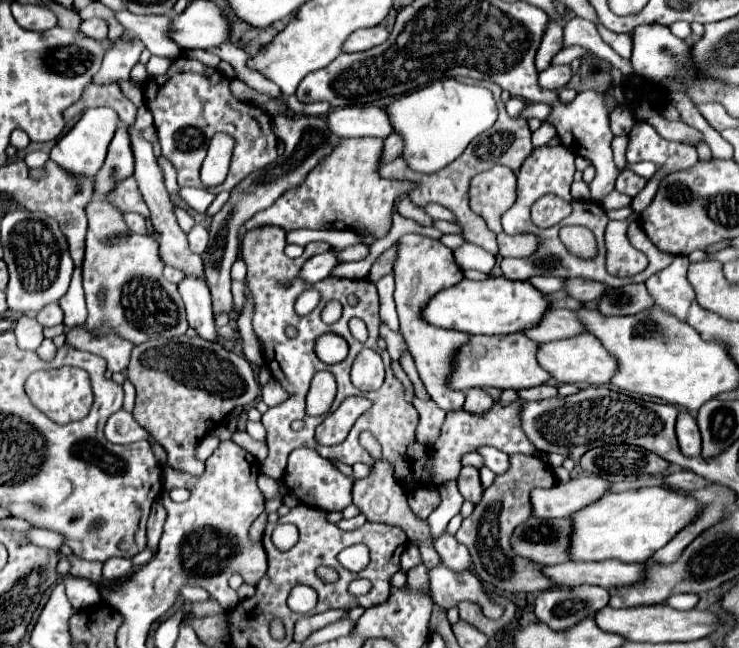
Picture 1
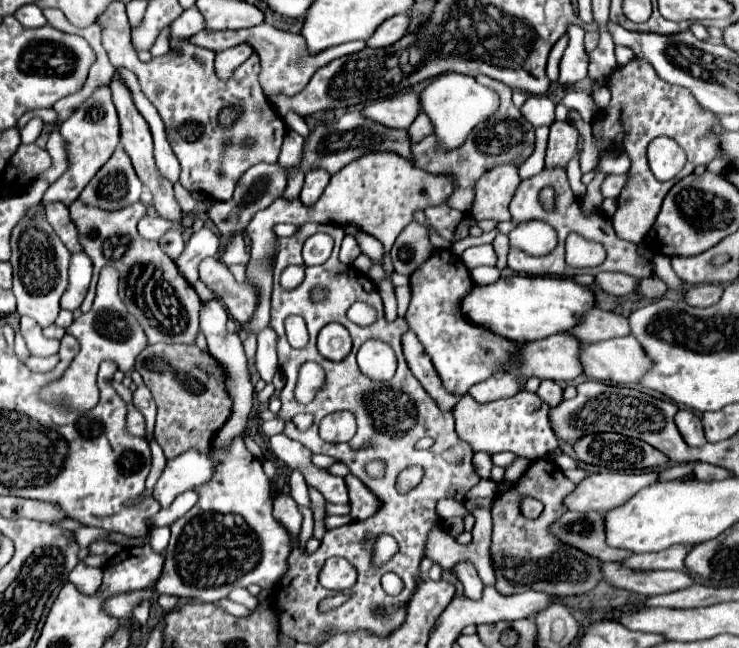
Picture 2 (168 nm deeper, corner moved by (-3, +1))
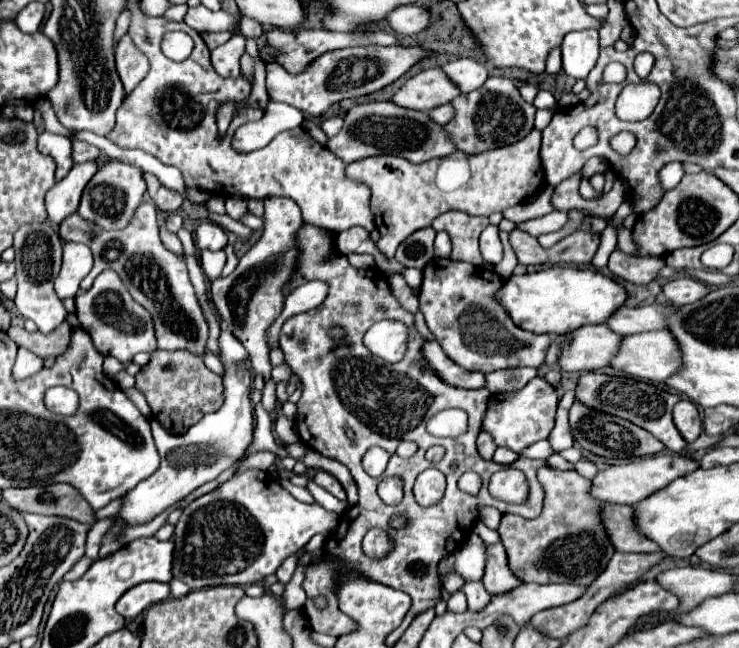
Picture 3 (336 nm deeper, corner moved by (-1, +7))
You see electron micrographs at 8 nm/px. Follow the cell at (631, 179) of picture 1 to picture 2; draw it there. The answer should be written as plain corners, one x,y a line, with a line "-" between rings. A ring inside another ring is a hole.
628,174
606,176
606,180
602,182
602,196
604,196
604,198
618,198
618,194
626,188
628,178
630,178

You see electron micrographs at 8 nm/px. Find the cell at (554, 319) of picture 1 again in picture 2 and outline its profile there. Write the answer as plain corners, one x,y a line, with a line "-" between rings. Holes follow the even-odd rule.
592,308
582,316
582,322
576,324
574,328
566,330
566,334
574,336
580,342
590,344
590,342
600,342
600,340
608,340
608,338
628,336
630,326
624,316

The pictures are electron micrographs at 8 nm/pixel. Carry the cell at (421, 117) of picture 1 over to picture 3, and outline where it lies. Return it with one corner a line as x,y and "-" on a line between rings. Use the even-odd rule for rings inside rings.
458,58
452,60
448,64
442,66
444,72
448,72
448,76
460,86
462,94
468,94
476,88
480,88
484,84
484,80
488,78
488,70
484,66
484,62
480,62
478,58

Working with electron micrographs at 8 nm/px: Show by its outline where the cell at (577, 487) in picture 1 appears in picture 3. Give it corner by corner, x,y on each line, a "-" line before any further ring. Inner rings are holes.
658,454
658,456
648,456
648,458
640,458
632,464
624,464
624,466
610,466
608,470
602,470
596,474
596,478
592,480
592,496
610,502
610,504
638,504
644,498
648,498
650,494
666,488
672,480
676,480
678,476
690,474
694,470
700,468
700,462
694,458
686,458
686,456
676,456
676,454

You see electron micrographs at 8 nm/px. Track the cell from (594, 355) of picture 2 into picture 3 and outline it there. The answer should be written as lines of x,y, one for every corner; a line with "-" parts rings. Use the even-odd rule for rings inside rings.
670,330
626,336
624,338
624,348
620,348
620,356
616,356
616,360
612,360
612,368
624,370
628,376
639,380
663,383
666,378
678,374
680,368
682,368
680,344
676,342
676,338

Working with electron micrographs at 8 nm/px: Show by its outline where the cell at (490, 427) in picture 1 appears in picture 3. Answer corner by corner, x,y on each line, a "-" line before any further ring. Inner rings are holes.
534,378
524,388
516,390
516,392
492,394
492,400
488,404
488,412
484,416
482,430
492,432
498,446
506,446
506,448
520,454
530,444
548,438
548,434
554,428
556,404
558,404
556,390
544,378

